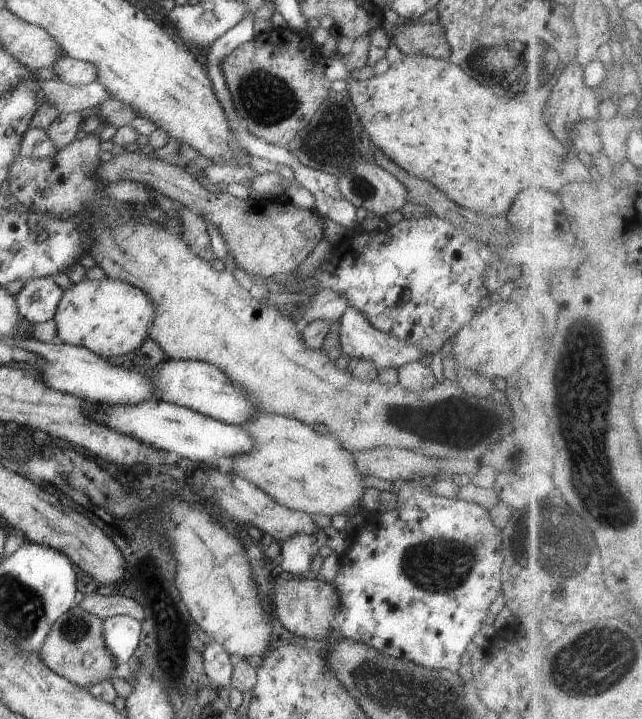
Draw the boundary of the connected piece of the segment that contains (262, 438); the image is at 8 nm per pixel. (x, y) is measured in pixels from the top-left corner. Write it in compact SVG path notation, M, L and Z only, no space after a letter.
M264 410L258 415L253 415L246 425L240 426L257 441L257 448L250 455L238 456L233 461L232 474L244 477L273 497L280 505L308 515L318 514L331 518L360 506L367 489L363 484L365 476L358 471L352 452L345 450L333 433L321 434L315 432L310 425L281 415L266 413Z

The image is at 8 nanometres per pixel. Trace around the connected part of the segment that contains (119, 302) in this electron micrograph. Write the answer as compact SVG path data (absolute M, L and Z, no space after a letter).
M109 277L102 280L84 278L63 292L54 322L58 340L68 345L85 347L97 356L109 359L134 352L147 338L155 313L155 304L138 287Z

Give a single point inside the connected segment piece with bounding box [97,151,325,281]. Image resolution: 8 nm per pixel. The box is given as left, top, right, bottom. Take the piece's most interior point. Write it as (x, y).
(273, 236)

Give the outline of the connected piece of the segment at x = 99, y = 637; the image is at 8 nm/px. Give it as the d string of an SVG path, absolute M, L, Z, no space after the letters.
M79 606L62 614L54 622L38 656L49 670L86 690L92 684L105 679L111 682L111 678L115 677L114 674L118 668L113 660L113 655L108 653L105 648L103 622L96 616L83 612Z

